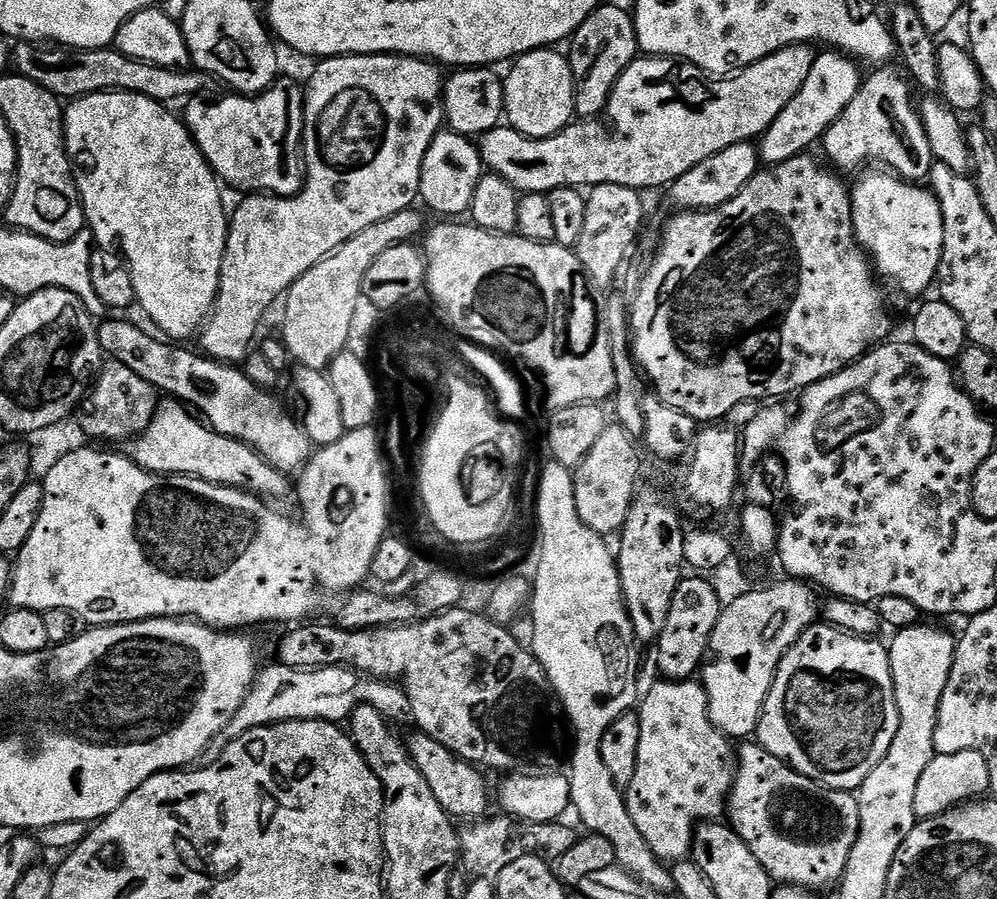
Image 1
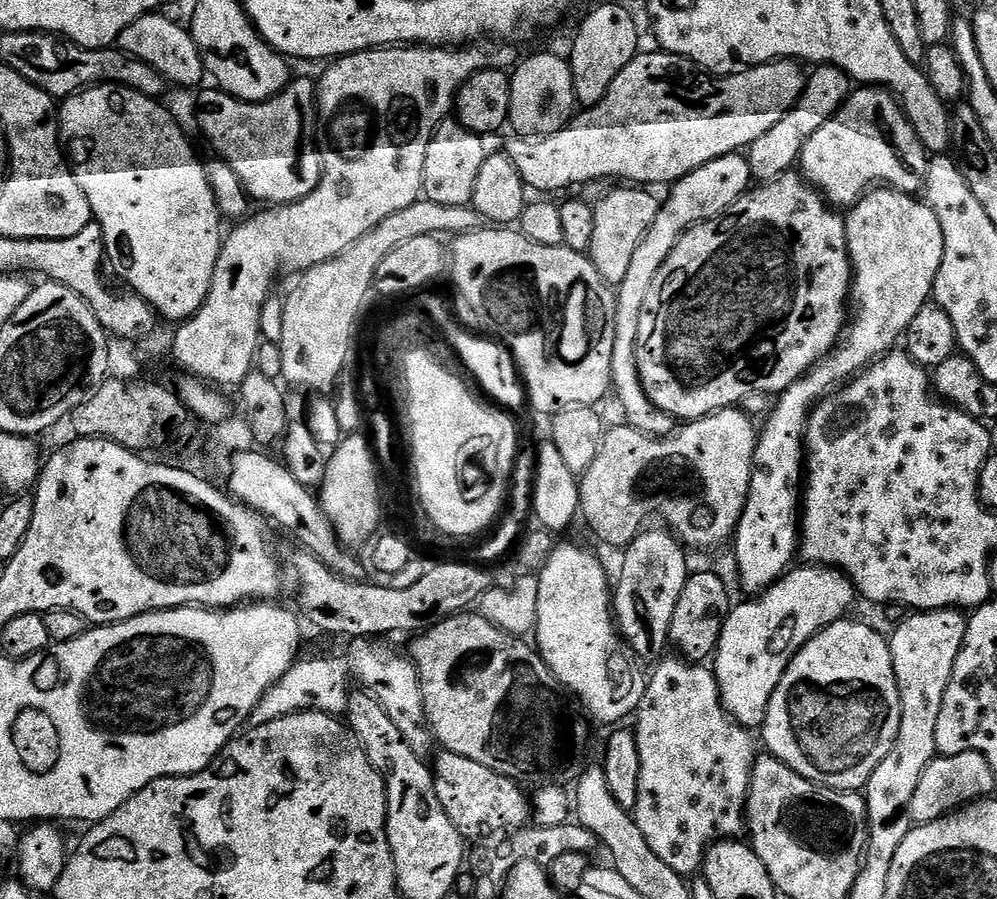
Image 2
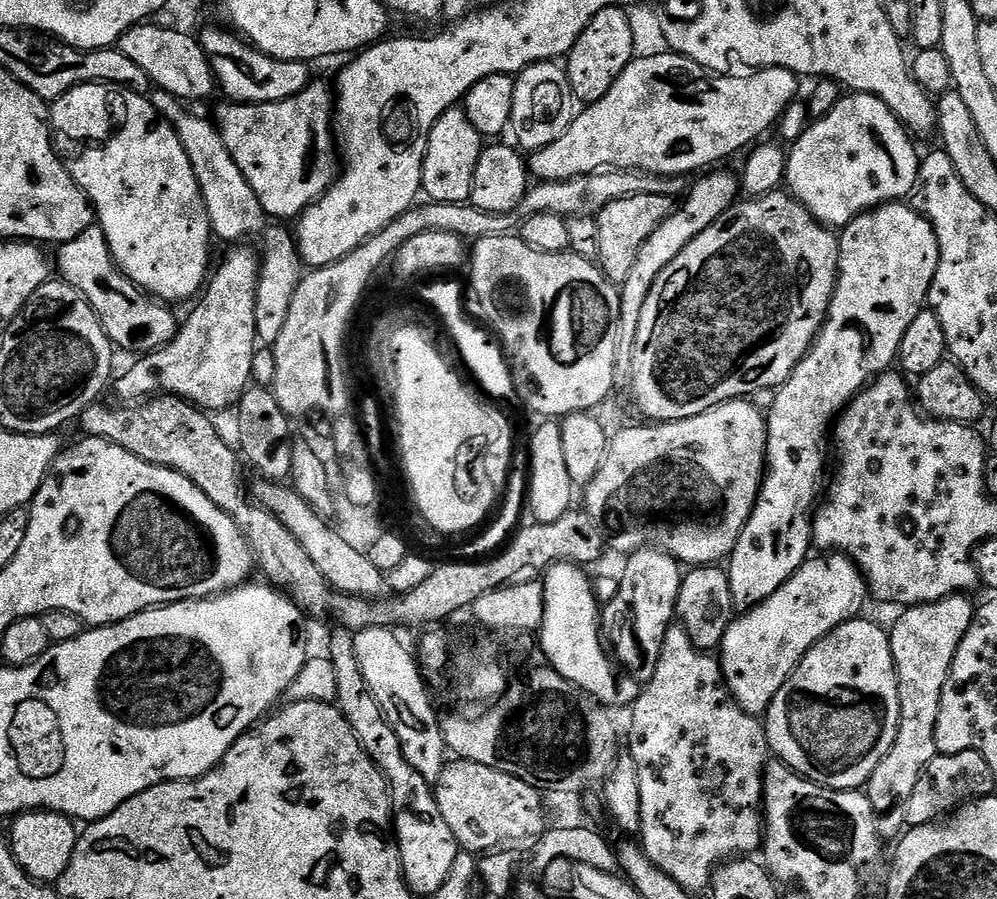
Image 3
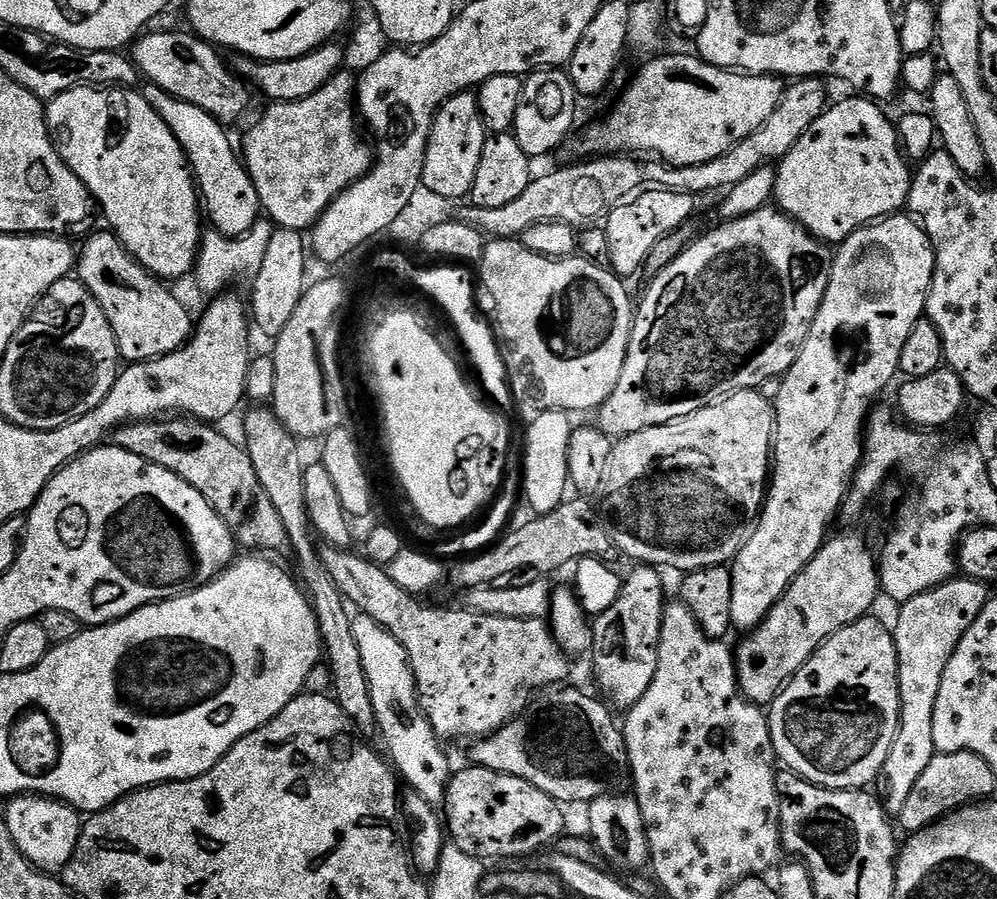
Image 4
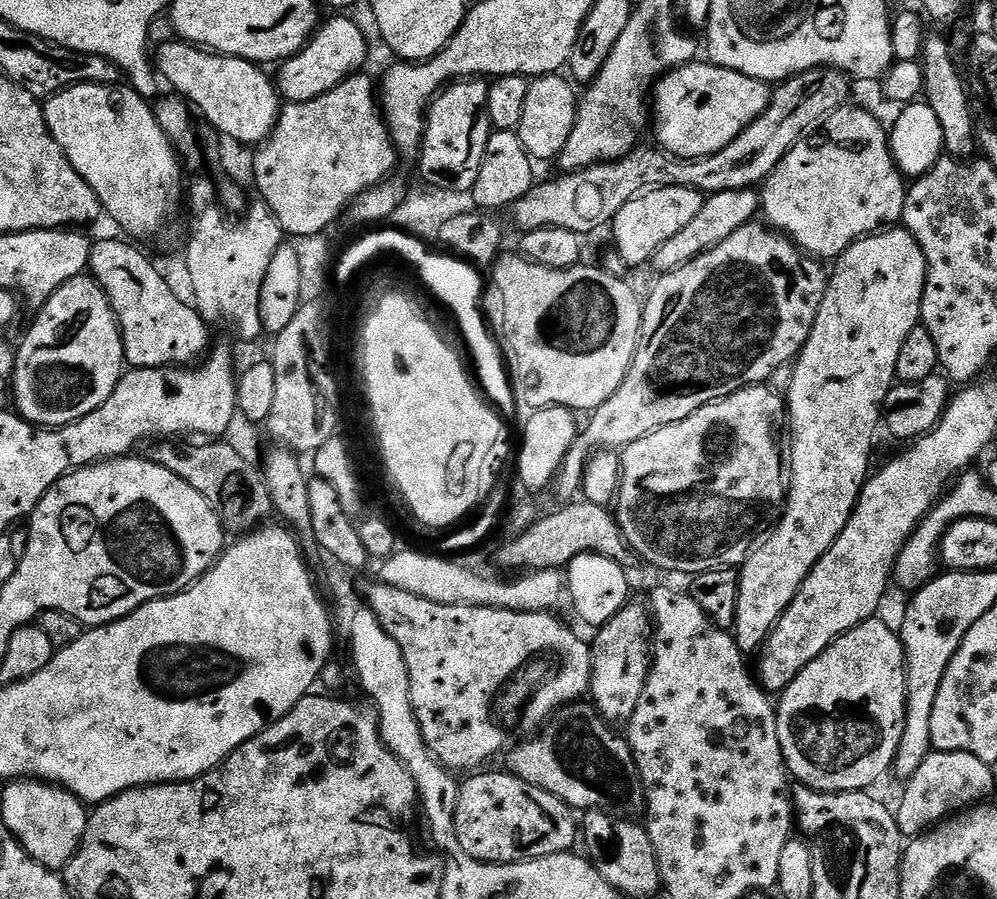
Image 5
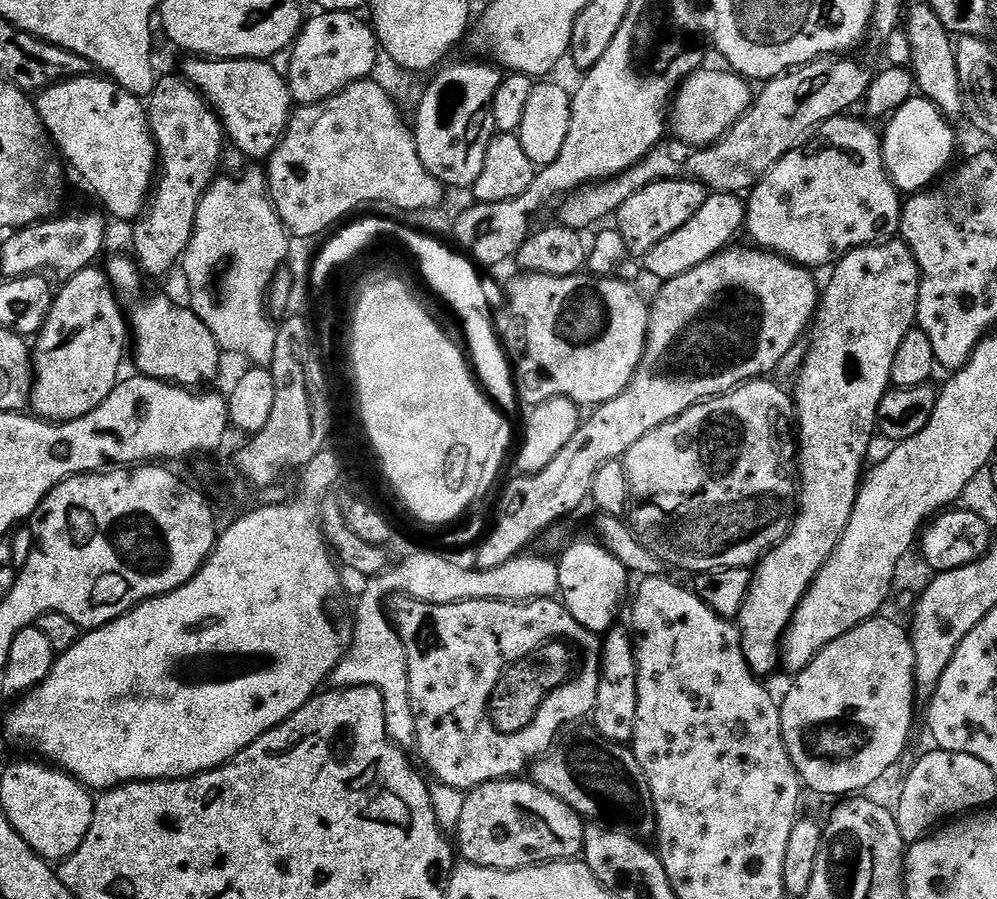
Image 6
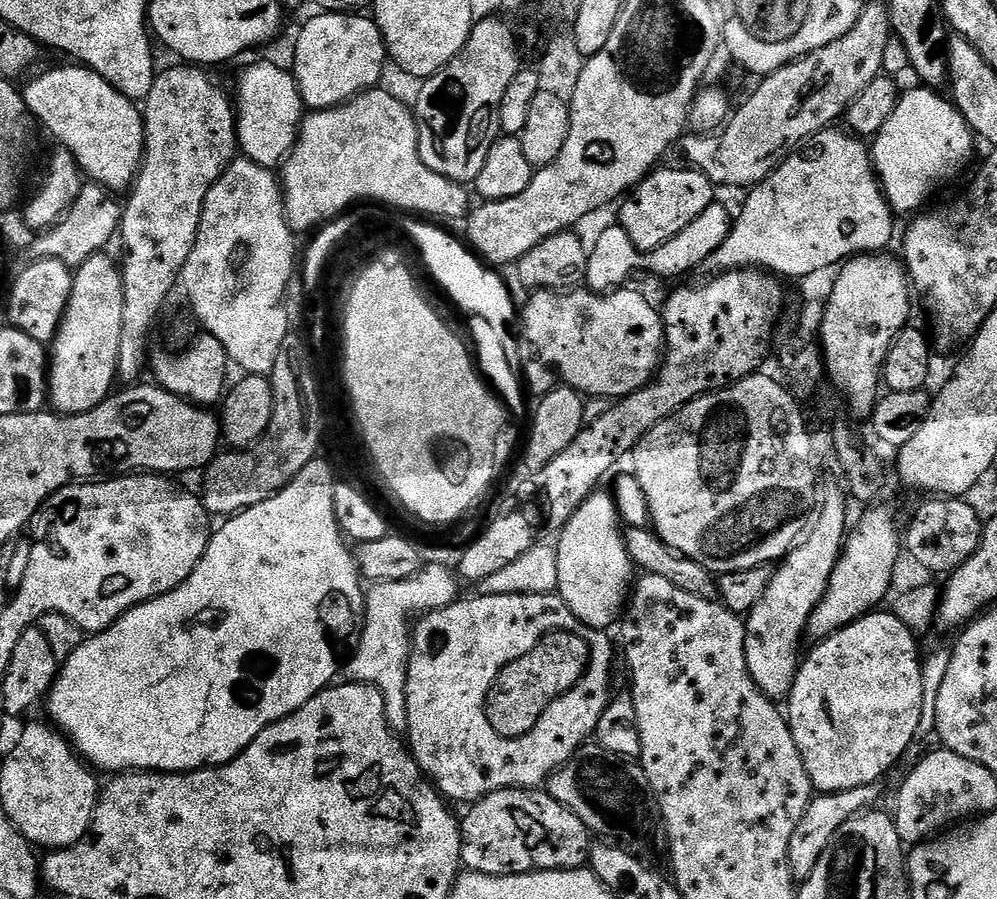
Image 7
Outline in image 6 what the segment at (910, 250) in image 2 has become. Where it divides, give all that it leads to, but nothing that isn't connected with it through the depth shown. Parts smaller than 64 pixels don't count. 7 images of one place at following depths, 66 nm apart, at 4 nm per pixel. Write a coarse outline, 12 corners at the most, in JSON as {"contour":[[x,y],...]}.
{"contour":[[899,238],[846,253],[794,380],[798,511],[738,617],[748,669],[834,554],[916,324]]}

